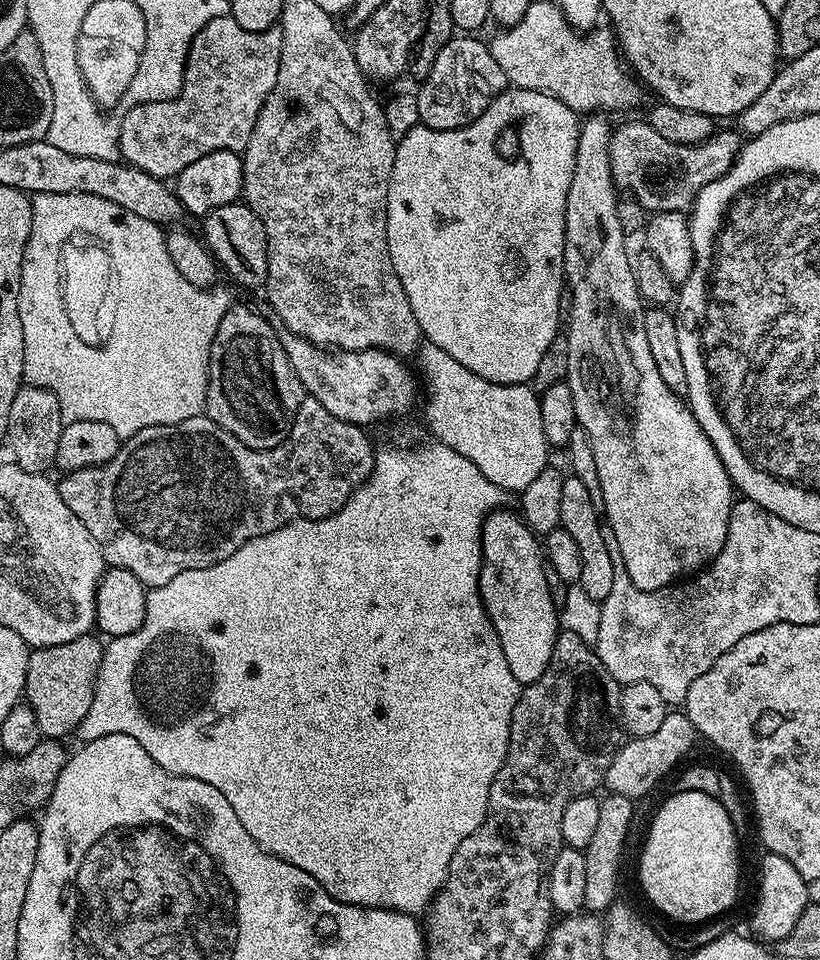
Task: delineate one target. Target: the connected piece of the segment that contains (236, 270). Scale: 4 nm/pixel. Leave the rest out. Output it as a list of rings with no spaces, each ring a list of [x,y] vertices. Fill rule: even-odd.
[[[237,202],[218,206],[218,210],[203,217],[203,239],[216,257],[217,265],[224,268],[240,284],[248,288],[263,289],[268,282],[268,243],[266,242],[266,226],[262,226],[262,218],[254,214],[247,204]]]

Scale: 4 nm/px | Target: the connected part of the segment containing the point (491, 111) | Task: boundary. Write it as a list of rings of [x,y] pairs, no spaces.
[[[509,87],[490,102],[490,106],[474,122],[454,130],[434,130],[415,126],[399,137],[394,158],[394,170],[388,187],[388,213],[386,214],[386,242],[390,246],[390,258],[398,278],[410,298],[410,310],[418,318],[423,339],[438,346],[462,362],[466,370],[474,370],[482,378],[495,384],[528,384],[538,370],[546,346],[554,342],[561,331],[562,317],[558,310],[558,298],[566,291],[564,275],[564,235],[566,234],[566,194],[570,190],[570,178],[574,174],[574,158],[580,141],[580,125],[577,113],[572,112],[558,98],[547,92],[535,92],[525,88]]]

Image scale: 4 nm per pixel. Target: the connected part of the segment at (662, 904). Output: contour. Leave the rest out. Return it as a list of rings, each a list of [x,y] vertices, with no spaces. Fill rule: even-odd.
[[[694,792],[672,794],[657,810],[640,852],[640,884],[649,902],[670,919],[684,924],[700,924],[722,915],[740,892],[740,852],[736,849],[736,837],[738,831],[719,799]]]

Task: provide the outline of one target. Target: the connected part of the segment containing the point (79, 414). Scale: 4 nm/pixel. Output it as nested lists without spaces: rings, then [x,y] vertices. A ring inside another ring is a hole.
[[[41,192],[32,196],[32,225],[30,226],[30,238],[26,242],[26,254],[22,258],[22,282],[20,283],[20,293],[18,294],[18,314],[22,318],[22,342],[24,343],[24,378],[28,384],[51,390],[58,398],[60,413],[65,424],[82,422],[83,420],[106,422],[106,426],[114,426],[114,430],[119,436],[127,438],[138,434],[138,430],[146,430],[146,426],[166,426],[167,424],[186,422],[186,418],[194,418],[204,412],[206,390],[208,389],[208,363],[210,362],[210,350],[214,342],[214,334],[218,330],[218,322],[222,322],[226,310],[232,307],[234,297],[226,289],[220,288],[221,286],[199,288],[186,278],[182,278],[182,274],[178,274],[178,270],[166,250],[165,235],[165,229],[161,225],[150,222],[146,218],[142,218],[112,201],[94,194],[86,192],[70,192],[66,194]],[[81,230],[101,236],[104,246],[112,248],[116,261],[120,263],[122,288],[130,292],[130,318],[120,318],[120,322],[116,322],[112,340],[110,340],[106,350],[92,350],[92,348],[88,348],[88,344],[80,344],[80,340],[76,340],[75,332],[72,332],[72,328],[68,325],[68,314],[62,306],[64,301],[64,290],[62,287],[64,273],[61,271],[61,265],[58,262],[58,249],[62,247],[62,242],[66,242],[72,234]]]

